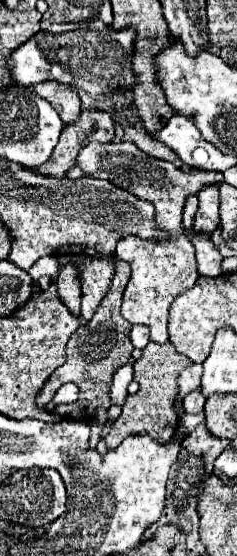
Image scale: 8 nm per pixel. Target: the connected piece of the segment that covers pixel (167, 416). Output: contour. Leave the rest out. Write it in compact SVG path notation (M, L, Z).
M172 343L146 345L146 349L142 351L142 357L134 363L134 381L140 383L140 389L128 395L120 417L110 425L110 431L104 437L108 449L116 449L130 435L152 435L154 439L160 439L160 443L166 443L174 435L178 425L178 417L174 413L174 399L178 395L176 377L190 363L192 361L188 357L174 351Z

